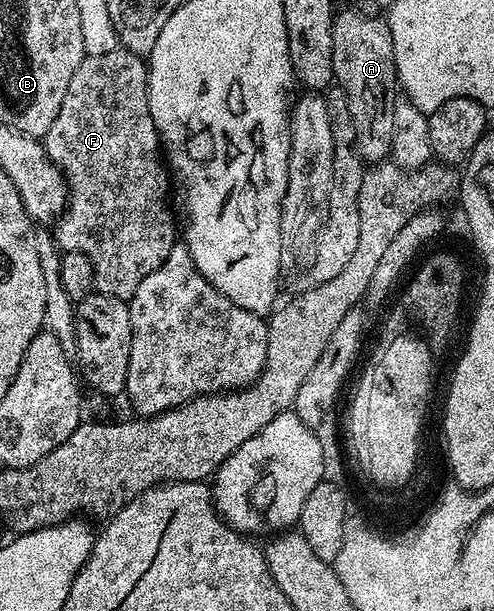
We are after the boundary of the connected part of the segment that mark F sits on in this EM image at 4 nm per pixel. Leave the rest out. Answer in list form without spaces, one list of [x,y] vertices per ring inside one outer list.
[[[117,46],[106,54],[85,55],[83,62],[74,70],[74,78],[70,78],[70,87],[66,89],[66,98],[62,98],[62,106],[58,110],[58,118],[50,122],[50,130],[42,138],[46,154],[60,167],[64,180],[68,184],[68,203],[62,215],[55,221],[54,239],[61,253],[81,252],[90,258],[90,266],[94,266],[95,291],[103,296],[113,296],[119,300],[131,300],[134,290],[138,290],[142,278],[154,274],[162,262],[166,262],[166,254],[178,243],[178,224],[172,221],[172,212],[168,209],[170,200],[170,176],[166,171],[166,161],[162,155],[160,136],[154,126],[154,118],[150,118],[150,102],[148,101],[148,65],[145,57],[131,52],[129,48]]]

